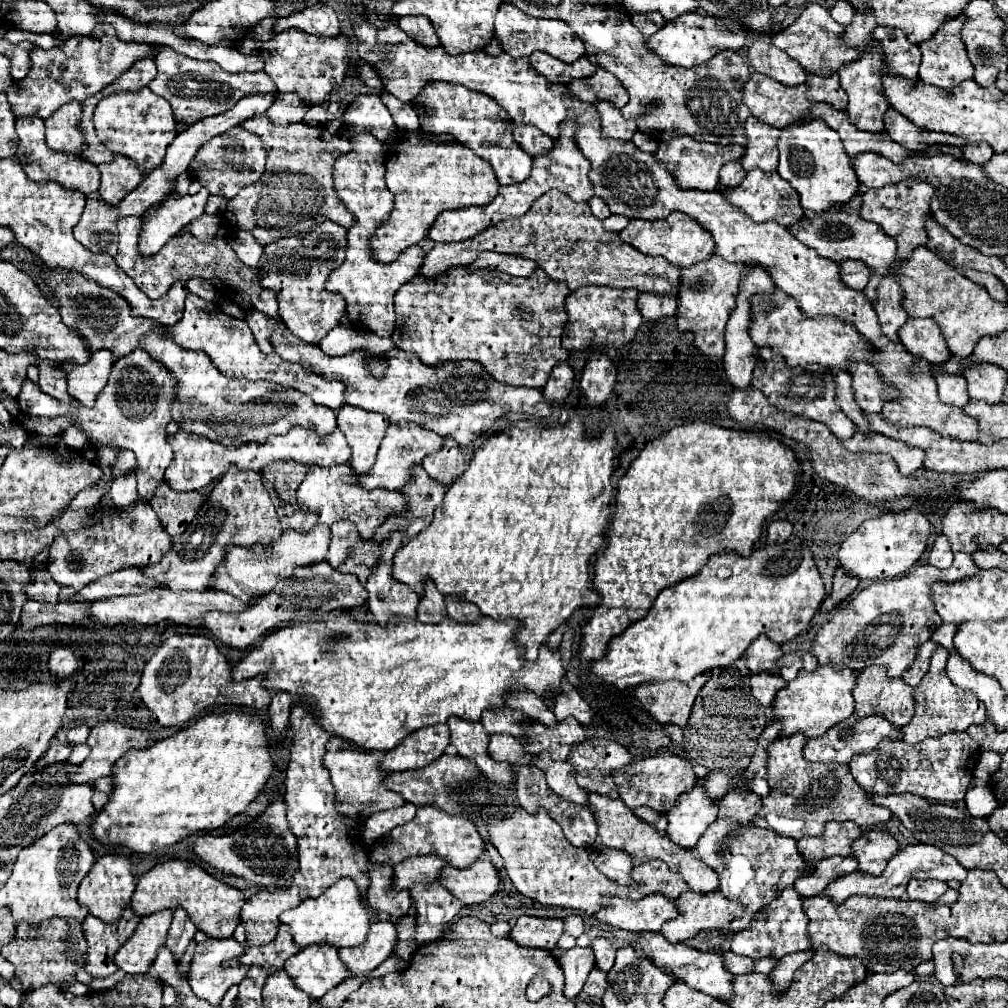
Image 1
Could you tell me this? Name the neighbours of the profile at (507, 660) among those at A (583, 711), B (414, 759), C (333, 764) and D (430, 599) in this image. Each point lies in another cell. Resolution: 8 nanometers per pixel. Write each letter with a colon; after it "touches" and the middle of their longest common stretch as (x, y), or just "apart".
A: touches (561, 687)
B: touches (412, 732)
C: touches (365, 749)
D: touches (430, 622)

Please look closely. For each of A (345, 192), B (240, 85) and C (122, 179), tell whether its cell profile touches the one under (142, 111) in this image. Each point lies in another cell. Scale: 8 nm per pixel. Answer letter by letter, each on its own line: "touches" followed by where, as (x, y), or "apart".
A: apart
B: touches (165, 100)
C: touches (132, 161)

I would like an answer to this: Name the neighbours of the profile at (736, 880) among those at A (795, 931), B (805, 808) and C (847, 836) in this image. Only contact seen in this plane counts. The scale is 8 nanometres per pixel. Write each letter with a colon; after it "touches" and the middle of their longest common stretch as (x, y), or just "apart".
A: touches (774, 898)
B: touches (770, 828)
C: touches (804, 856)

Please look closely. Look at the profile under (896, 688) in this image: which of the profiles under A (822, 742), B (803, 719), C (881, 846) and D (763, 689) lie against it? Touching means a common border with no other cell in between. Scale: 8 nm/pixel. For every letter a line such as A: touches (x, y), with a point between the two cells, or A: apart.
A: touches (881, 716)
B: touches (852, 694)
C: apart
D: apart

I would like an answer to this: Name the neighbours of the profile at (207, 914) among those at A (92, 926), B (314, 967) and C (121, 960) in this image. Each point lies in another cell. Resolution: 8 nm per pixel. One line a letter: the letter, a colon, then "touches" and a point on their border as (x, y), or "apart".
A: touches (134, 911)
B: apart
C: touches (157, 911)

